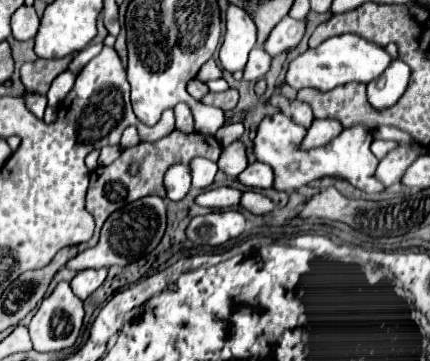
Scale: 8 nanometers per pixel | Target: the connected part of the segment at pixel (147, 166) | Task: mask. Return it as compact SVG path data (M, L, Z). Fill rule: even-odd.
M178 130L170 132L168 136L164 136L162 140L154 142L154 144L140 142L134 148L124 148L118 160L114 160L108 166L98 166L96 170L90 172L90 188L88 188L88 194L86 194L86 208L96 220L96 232L94 234L100 232L106 216L110 216L120 206L134 202L138 198L144 198L148 194L166 198L162 178L164 178L164 174L170 166L174 166L178 162L190 162L194 156L204 156L212 162L216 162L218 156L220 156L220 150L222 150L222 144L212 136L204 136L204 134L198 134L198 132L184 134L184 132L178 132ZM132 164L138 164L138 174L130 174Z

